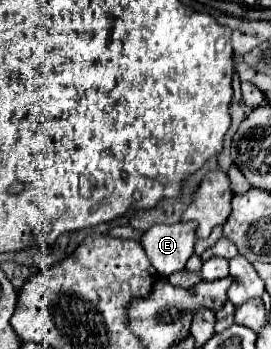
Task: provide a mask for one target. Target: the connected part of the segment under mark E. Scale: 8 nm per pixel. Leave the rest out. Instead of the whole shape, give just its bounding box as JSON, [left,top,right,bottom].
[141,221,197,277]

